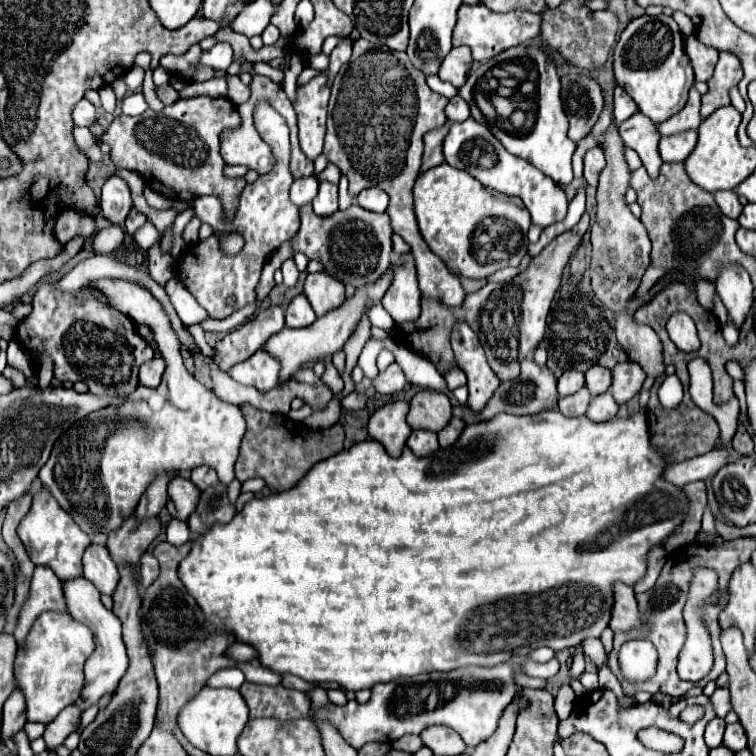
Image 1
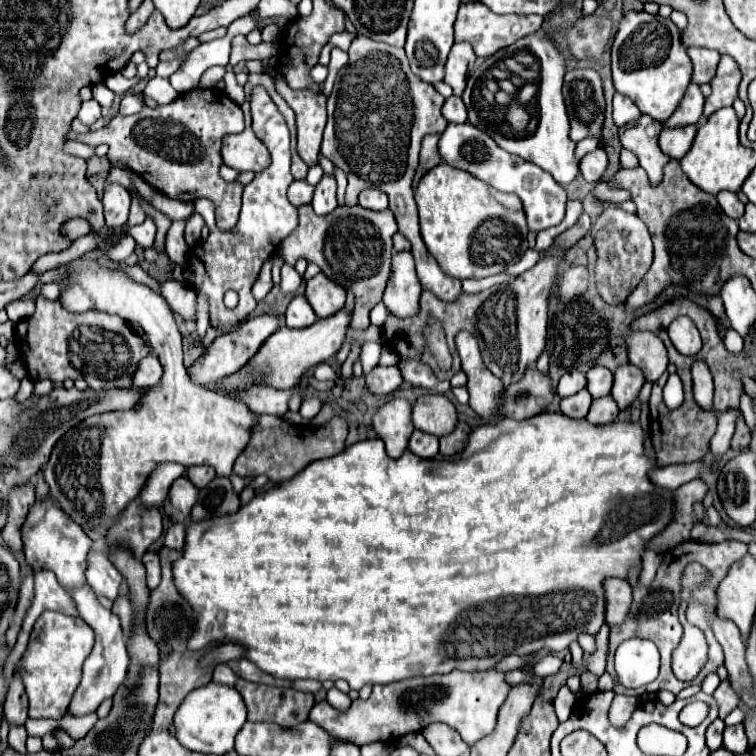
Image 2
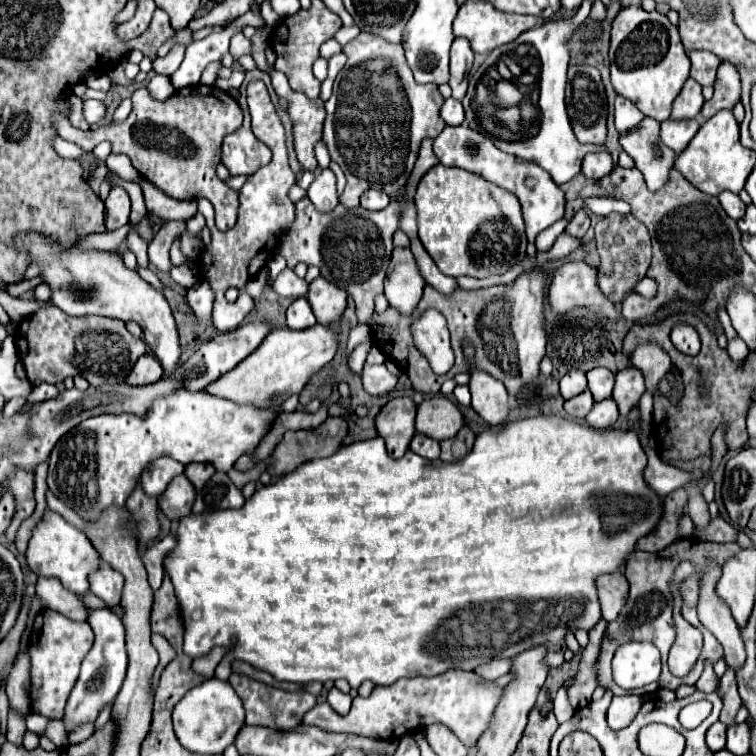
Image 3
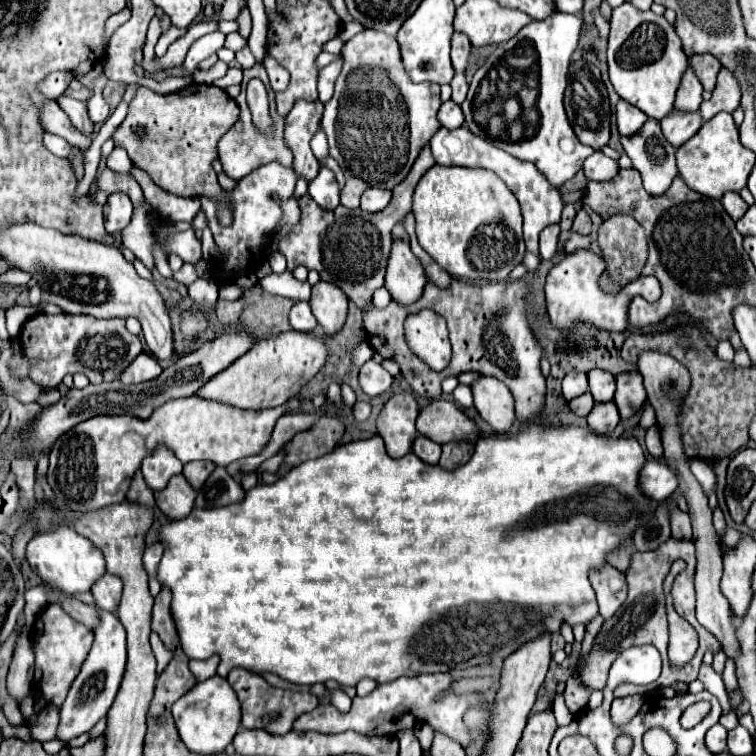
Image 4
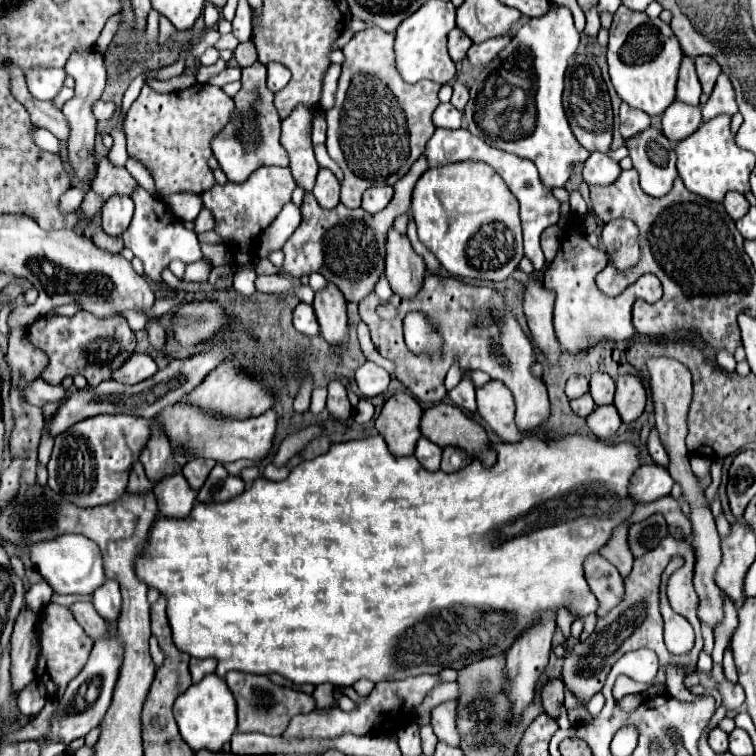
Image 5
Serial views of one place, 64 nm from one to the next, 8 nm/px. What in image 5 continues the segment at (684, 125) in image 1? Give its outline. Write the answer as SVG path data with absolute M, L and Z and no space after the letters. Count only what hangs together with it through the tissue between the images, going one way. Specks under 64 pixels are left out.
M684 54L682 64L680 64L680 74L678 74L676 100L684 102L684 104L690 104L690 106L698 106L700 94L702 94L702 88L700 88L696 70L694 70L694 60Z

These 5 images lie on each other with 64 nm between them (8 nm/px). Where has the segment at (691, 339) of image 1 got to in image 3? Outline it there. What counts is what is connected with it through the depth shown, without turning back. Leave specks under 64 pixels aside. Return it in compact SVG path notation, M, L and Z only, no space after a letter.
M688 324L676 326L672 330L672 344L676 348L680 348L680 352L690 354L690 356L698 354L698 350L700 350L700 338L698 338L696 330L692 326L688 326Z

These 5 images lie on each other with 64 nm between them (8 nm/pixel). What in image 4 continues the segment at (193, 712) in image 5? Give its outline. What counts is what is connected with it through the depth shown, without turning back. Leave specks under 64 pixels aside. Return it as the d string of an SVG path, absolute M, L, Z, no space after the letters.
M212 676L204 682L198 682L172 706L174 722L180 732L182 742L196 754L218 754L232 742L240 728L240 702L232 692L232 686L226 678Z

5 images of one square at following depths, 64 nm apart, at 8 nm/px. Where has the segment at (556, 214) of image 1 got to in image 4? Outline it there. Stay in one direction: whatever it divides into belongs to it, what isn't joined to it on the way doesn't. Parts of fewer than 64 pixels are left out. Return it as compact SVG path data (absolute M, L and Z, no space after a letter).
M460 126L456 130L440 128L432 136L432 140L430 140L430 150L434 150L432 156L434 156L436 164L442 164L442 166L468 166L468 168L480 166L480 168L496 172L506 182L506 186L512 190L512 194L518 198L518 202L522 206L526 250L534 252L540 258L540 252L538 252L538 234L546 226L560 222L560 214L562 214L564 202L560 198L558 188L554 188L532 162L524 162L524 160L512 158L508 152L496 148L488 140L484 140L480 136L474 136L466 126Z

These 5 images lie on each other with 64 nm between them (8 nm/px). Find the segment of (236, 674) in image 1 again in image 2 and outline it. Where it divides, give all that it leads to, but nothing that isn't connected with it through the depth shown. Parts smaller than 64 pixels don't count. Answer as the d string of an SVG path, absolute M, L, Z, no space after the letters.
M220 663L214 668L212 679L214 682L234 686L238 676L226 663Z

